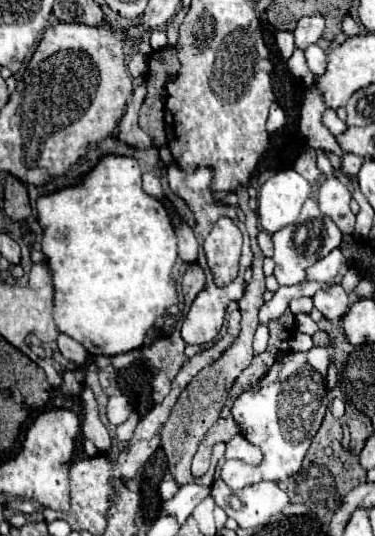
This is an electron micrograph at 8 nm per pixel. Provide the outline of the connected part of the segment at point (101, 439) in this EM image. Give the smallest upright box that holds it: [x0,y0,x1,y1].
[80,386,110,454]

